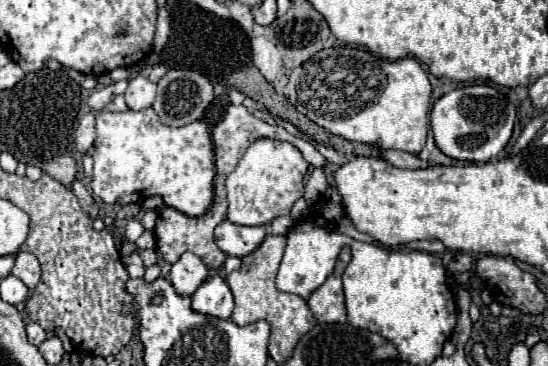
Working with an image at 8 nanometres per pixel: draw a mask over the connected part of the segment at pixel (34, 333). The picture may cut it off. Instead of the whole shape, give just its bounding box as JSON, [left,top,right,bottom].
[26,322,46,346]

